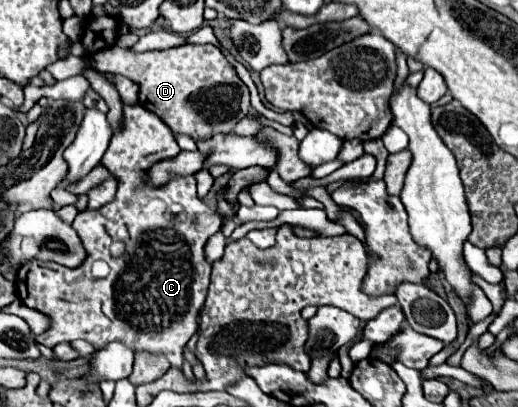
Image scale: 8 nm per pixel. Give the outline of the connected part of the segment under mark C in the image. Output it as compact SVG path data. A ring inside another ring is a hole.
M122 106L122 124L114 132L112 142L102 158L102 166L112 170L114 178L118 180L118 194L112 202L104 204L98 210L84 210L78 212L74 220L74 230L80 234L82 244L88 252L86 262L70 270L66 266L60 266L56 262L42 262L32 260L18 270L16 278L16 292L24 306L46 312L50 318L50 328L36 336L34 340L38 344L44 344L48 348L54 348L60 342L74 342L74 340L88 340L94 344L94 348L104 348L112 340L120 340L132 350L148 350L156 354L166 354L172 366L182 366L184 356L182 350L196 332L196 320L198 312L204 306L208 284L210 284L210 270L204 256L204 246L212 234L216 234L222 226L222 218L214 214L210 208L204 206L204 202L196 196L196 180L194 176L180 176L170 180L164 186L152 186L144 182L144 174L148 168L164 158L174 158L174 154L180 152L180 146L170 134L170 128L160 122L160 118L142 108L136 106ZM150 196L160 198L160 202L146 202ZM94 260L104 260L110 266L110 274L106 278L94 278L90 268Z

